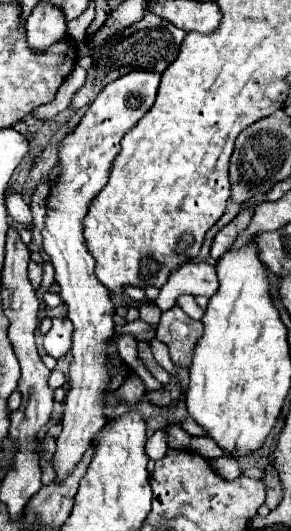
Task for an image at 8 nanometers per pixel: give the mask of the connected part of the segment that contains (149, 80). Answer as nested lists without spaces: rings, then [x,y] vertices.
[[[129,72],[109,86],[89,104],[83,120],[73,132],[63,136],[57,152],[59,174],[51,184],[45,200],[45,228],[43,228],[43,250],[49,254],[55,268],[55,280],[61,286],[61,298],[67,306],[67,318],[73,322],[73,360],[69,364],[69,392],[65,398],[65,412],[61,418],[61,434],[57,438],[57,450],[53,454],[55,482],[65,480],[83,454],[91,446],[93,436],[105,426],[105,400],[111,382],[109,376],[109,344],[115,334],[115,306],[109,290],[95,278],[95,260],[85,248],[83,240],[83,218],[89,202],[107,184],[109,168],[113,158],[119,154],[121,138],[149,112],[155,104],[161,74],[157,72]]]

